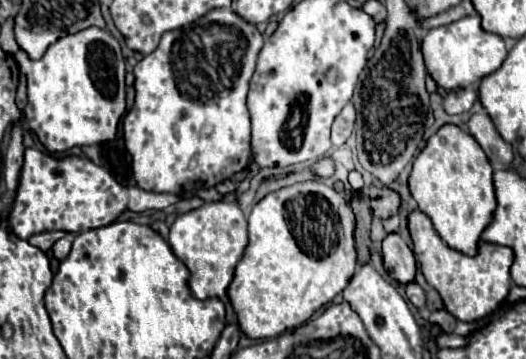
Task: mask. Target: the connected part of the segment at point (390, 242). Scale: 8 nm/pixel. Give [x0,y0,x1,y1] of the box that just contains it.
[382,232,416,284]

